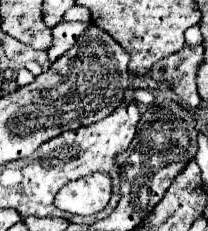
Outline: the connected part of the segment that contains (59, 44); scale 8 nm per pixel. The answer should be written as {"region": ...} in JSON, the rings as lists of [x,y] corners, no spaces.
{"region":[[[62,20],[60,24],[56,24],[56,26],[52,28],[54,42],[52,42],[50,50],[48,50],[48,62],[46,62],[44,66],[52,64],[58,56],[62,56],[68,48],[72,48],[74,42],[78,40],[78,36],[80,36],[84,30],[86,30],[86,24],[84,24],[84,22],[66,22],[66,20]]]}

